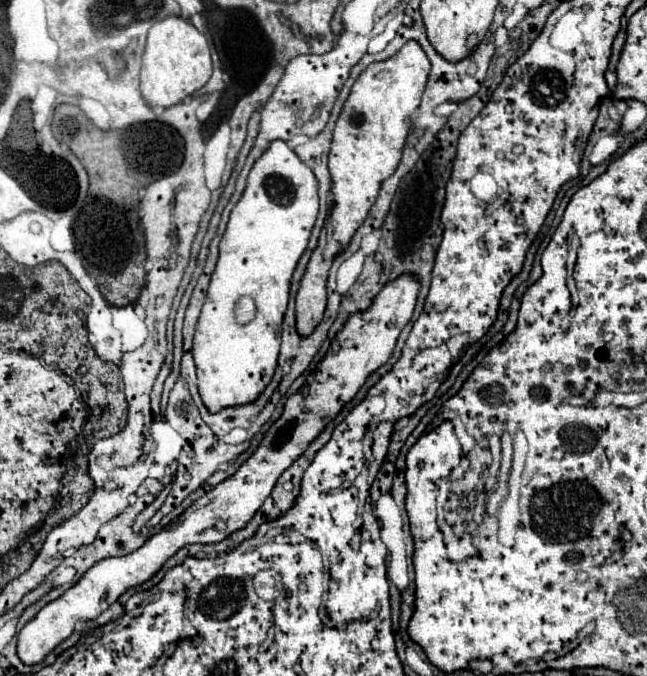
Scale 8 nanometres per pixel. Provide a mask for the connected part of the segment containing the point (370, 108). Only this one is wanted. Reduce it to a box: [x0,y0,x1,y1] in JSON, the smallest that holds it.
[326,40,430,242]

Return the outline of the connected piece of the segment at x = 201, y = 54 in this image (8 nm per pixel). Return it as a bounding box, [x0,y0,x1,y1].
[140,16,212,108]

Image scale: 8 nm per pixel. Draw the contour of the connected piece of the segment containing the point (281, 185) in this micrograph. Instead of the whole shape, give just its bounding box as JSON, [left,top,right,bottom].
[192,140,318,412]

